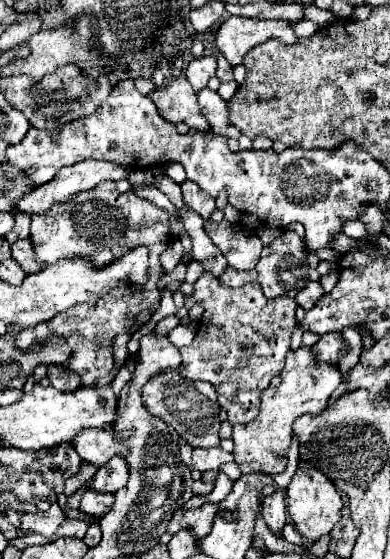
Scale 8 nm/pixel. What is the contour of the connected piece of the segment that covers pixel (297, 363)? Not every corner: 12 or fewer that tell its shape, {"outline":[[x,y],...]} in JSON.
{"outline":[[308,346],[262,394],[256,420],[234,426],[242,474],[286,470],[292,422],[318,416],[340,372]]}

